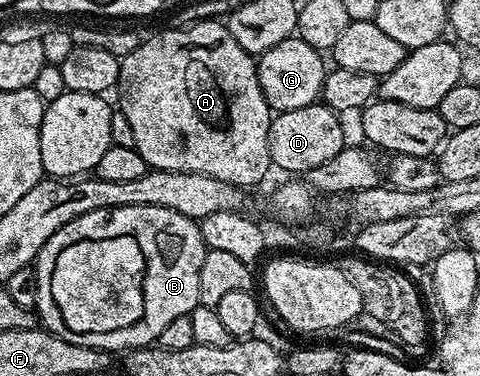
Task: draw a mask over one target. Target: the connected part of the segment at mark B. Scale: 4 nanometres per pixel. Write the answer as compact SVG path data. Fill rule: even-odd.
M118 206L82 214L66 222L62 230L55 232L46 242L46 246L42 246L42 250L36 255L34 267L38 278L38 302L35 311L38 313L39 323L66 342L100 348L111 354L118 352L127 354L133 348L155 345L162 330L166 330L166 326L170 326L174 318L189 316L201 303L198 298L198 274L202 274L202 258L205 251L199 223L162 206ZM84 226L92 230L92 236L98 236L102 232L114 234L118 230L126 232L126 259L134 261L135 275L142 282L142 286L138 287L146 294L146 312L148 312L148 316L144 316L140 326L138 324L134 326L136 328L134 332L126 328L128 324L114 328L114 334L92 334L82 328L72 328L68 324L64 326L62 316L58 314L58 298L56 294L48 294L48 282L52 272L56 270L54 266L58 260L58 248L64 248L66 244L82 238Z

